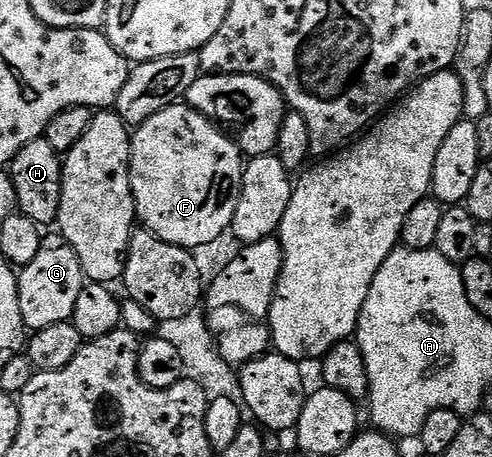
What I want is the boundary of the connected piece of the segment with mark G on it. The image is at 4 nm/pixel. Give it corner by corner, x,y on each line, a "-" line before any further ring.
43,235
36,258
32,258
32,262
28,262
28,266
24,266
18,272
20,314
27,329
30,330
73,321
76,298
80,298
80,290
84,283
80,258
76,258
76,250
72,250
72,246
62,235
53,235

